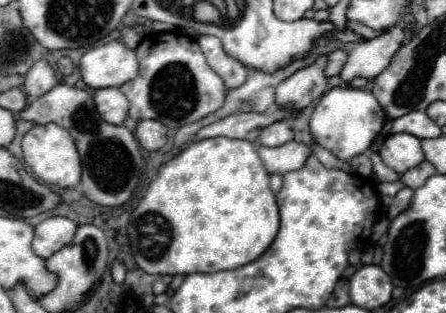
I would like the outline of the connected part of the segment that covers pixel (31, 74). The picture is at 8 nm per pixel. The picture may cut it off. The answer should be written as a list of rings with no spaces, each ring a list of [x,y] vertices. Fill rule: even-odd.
[[[37,60],[37,64],[33,64],[33,68],[27,72],[25,92],[29,100],[35,100],[45,92],[49,92],[57,82],[59,80],[55,76],[55,68],[47,60]]]

